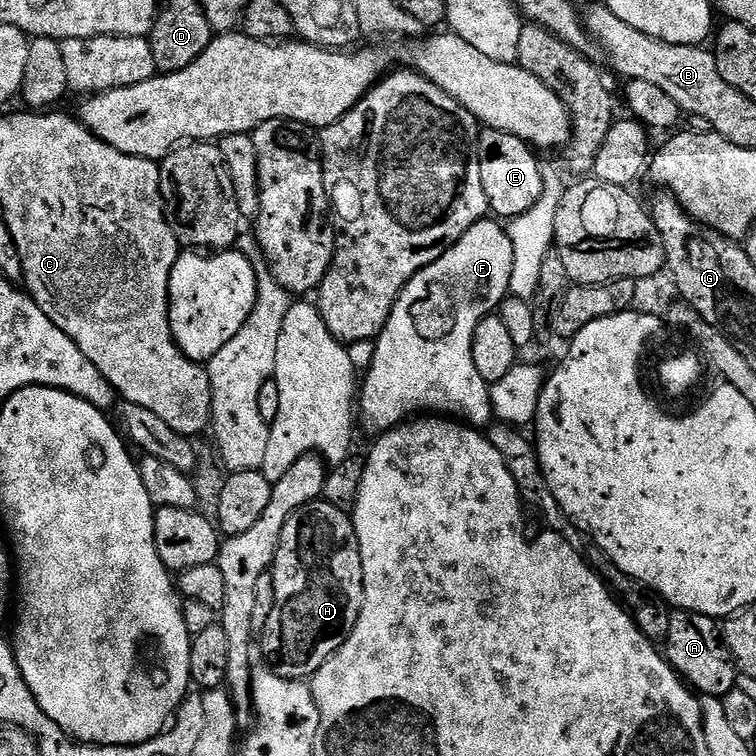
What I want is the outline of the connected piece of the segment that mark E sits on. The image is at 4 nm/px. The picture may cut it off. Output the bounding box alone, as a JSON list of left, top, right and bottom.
[478,130,543,218]

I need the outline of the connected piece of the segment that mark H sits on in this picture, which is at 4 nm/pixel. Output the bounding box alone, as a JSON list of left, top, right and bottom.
[262,502,364,681]

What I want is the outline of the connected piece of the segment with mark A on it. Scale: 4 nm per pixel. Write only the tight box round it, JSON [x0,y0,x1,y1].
[666,610,738,698]

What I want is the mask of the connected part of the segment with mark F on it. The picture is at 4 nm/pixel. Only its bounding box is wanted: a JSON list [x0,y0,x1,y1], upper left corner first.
[358,218,514,434]

